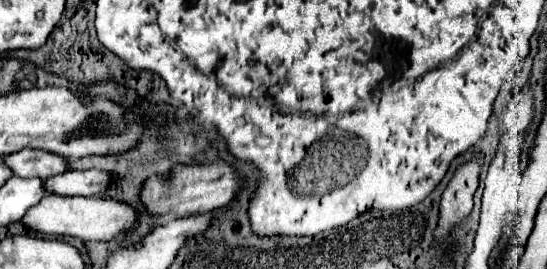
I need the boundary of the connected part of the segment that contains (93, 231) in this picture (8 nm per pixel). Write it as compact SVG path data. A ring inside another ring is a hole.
M44 196L34 208L28 210L28 214L22 220L26 226L30 226L36 232L44 234L68 234L76 236L80 240L110 240L122 234L124 230L130 230L136 222L136 212L118 200L112 200L108 196Z

